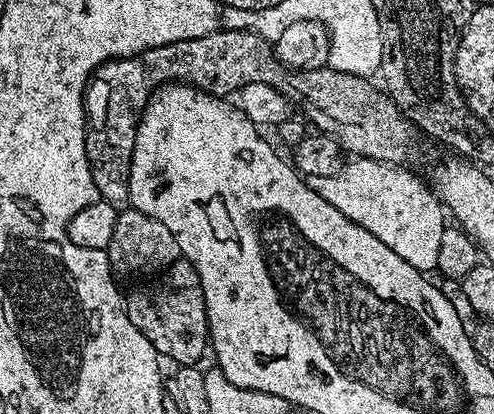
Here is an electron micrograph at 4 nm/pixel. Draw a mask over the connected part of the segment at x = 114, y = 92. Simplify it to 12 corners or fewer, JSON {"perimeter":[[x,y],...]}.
{"perimeter":[[249,30],[113,58],[84,91],[96,193],[124,208],[136,129],[157,86],[284,88]]}

